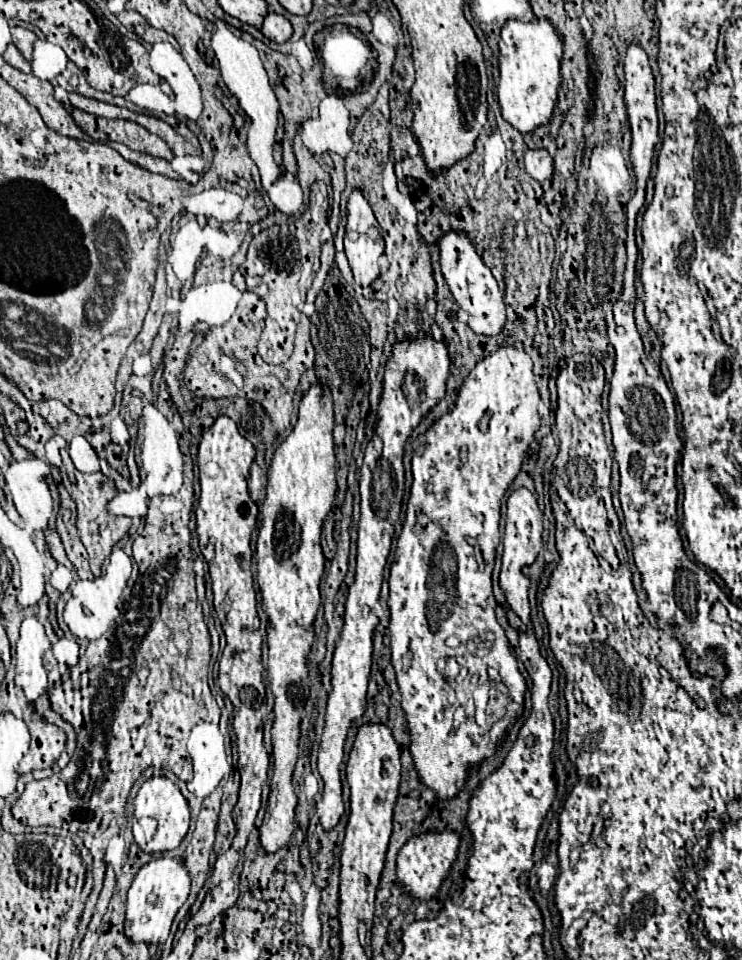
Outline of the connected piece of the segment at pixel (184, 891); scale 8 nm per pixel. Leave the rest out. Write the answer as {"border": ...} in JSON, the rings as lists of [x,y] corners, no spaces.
{"border":[[[159,857],[151,859],[147,865],[139,869],[139,873],[133,879],[133,885],[129,889],[127,897],[127,917],[125,917],[125,935],[131,941],[141,943],[161,943],[167,939],[171,923],[181,909],[181,905],[187,901],[191,889],[191,877],[185,869],[183,861],[177,861],[175,857]]]}

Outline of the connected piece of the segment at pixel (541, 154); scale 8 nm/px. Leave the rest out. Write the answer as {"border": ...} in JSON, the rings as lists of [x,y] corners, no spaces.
{"border":[[[527,149],[525,151],[525,171],[537,181],[549,179],[553,173],[553,163],[551,163],[549,153],[545,149]]]}

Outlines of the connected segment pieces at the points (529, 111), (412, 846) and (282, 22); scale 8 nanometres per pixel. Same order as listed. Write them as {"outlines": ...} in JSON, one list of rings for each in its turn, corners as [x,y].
{"outlines":[[[[545,19],[537,21],[507,21],[499,39],[499,85],[497,99],[503,117],[521,133],[531,133],[535,127],[549,121],[557,101],[557,89],[561,83],[561,37],[553,25]]],[[[447,829],[441,833],[417,835],[409,843],[405,843],[397,855],[397,877],[403,883],[403,889],[419,899],[431,899],[437,893],[445,875],[449,873],[449,867],[457,857],[457,847],[459,835]]],[[[269,13],[269,15],[265,17],[265,23],[263,23],[263,27],[261,27],[261,33],[263,33],[269,41],[273,41],[273,43],[285,43],[285,41],[291,37],[293,29],[291,29],[291,23],[289,23],[283,15]]]]}

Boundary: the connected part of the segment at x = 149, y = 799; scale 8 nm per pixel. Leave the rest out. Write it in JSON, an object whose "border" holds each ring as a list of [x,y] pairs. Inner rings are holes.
{"border":[[[153,775],[147,781],[143,781],[135,801],[133,801],[133,835],[135,843],[147,851],[147,853],[161,853],[161,851],[171,851],[179,847],[183,837],[187,835],[189,829],[189,817],[191,809],[187,799],[181,795],[179,787],[167,779],[165,775]]]}

